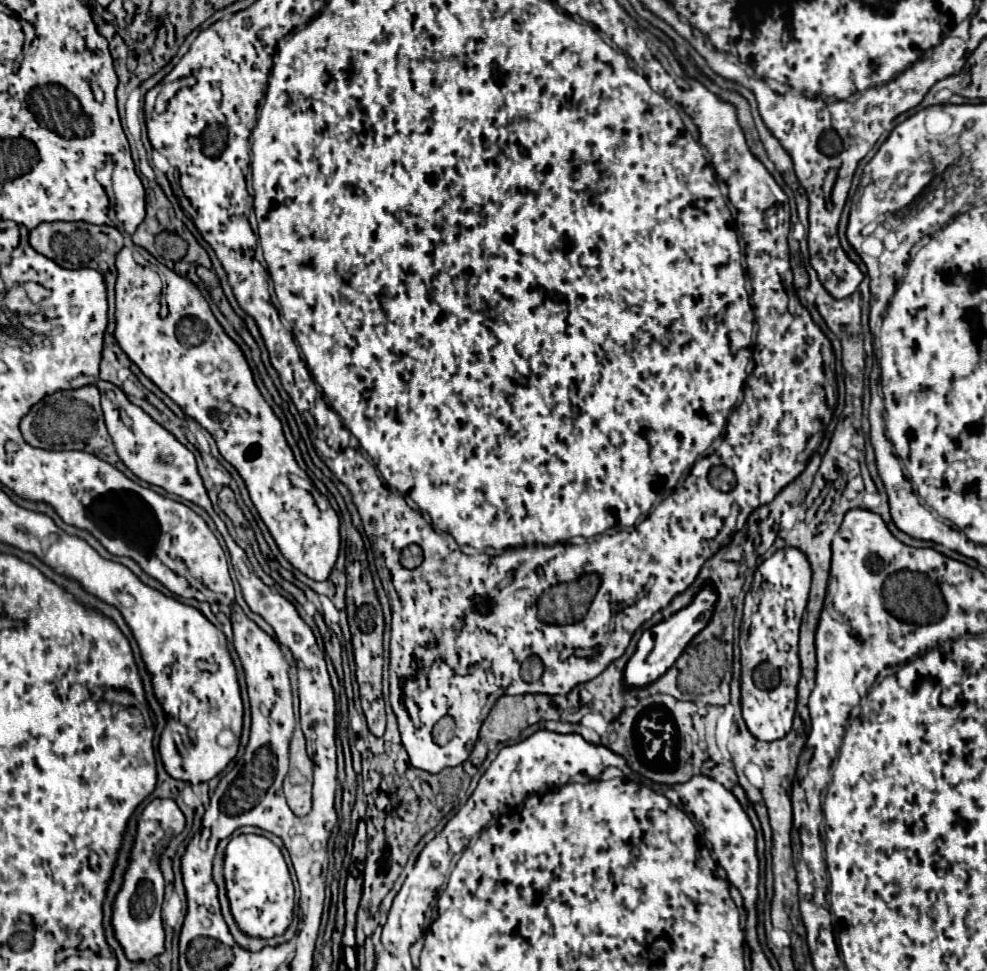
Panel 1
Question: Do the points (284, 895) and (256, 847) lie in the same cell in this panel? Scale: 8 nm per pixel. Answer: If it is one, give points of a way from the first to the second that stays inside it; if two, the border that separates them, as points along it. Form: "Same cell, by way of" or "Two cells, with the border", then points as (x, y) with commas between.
Same cell, by way of (272, 871)

